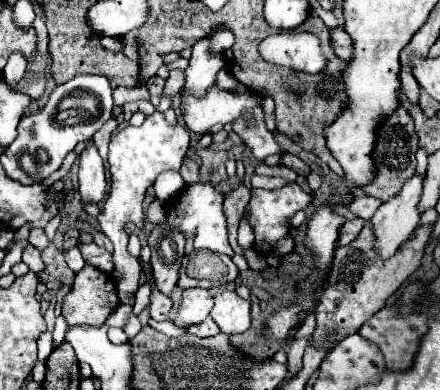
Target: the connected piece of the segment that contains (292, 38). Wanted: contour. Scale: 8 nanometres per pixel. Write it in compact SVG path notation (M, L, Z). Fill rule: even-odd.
M281 32L267 36L259 44L259 52L267 62L279 62L295 72L317 74L325 68L325 56L321 52L319 38L309 32L291 34Z

